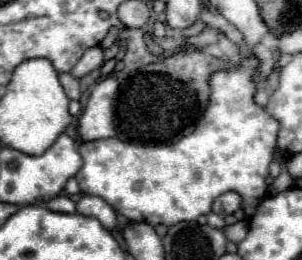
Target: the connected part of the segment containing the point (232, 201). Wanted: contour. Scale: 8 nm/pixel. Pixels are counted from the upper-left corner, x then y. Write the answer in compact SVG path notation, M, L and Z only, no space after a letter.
M230 191L230 193L224 193L224 195L220 195L218 199L216 199L216 203L214 203L214 211L216 213L220 213L220 215L232 215L238 207L240 207L240 195L236 195L234 191Z

